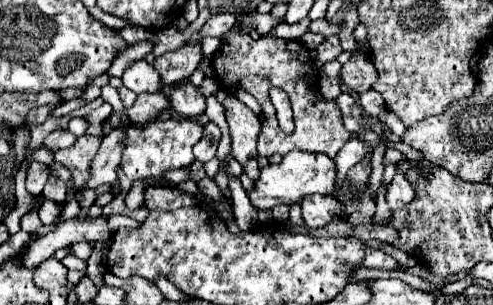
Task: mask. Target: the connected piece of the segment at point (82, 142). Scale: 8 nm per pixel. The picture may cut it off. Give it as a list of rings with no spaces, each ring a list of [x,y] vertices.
[[[82,135],[70,149],[60,149],[54,153],[56,163],[62,163],[70,169],[76,189],[80,189],[82,183],[90,179],[90,159],[94,159],[98,147],[100,147],[100,137]]]

